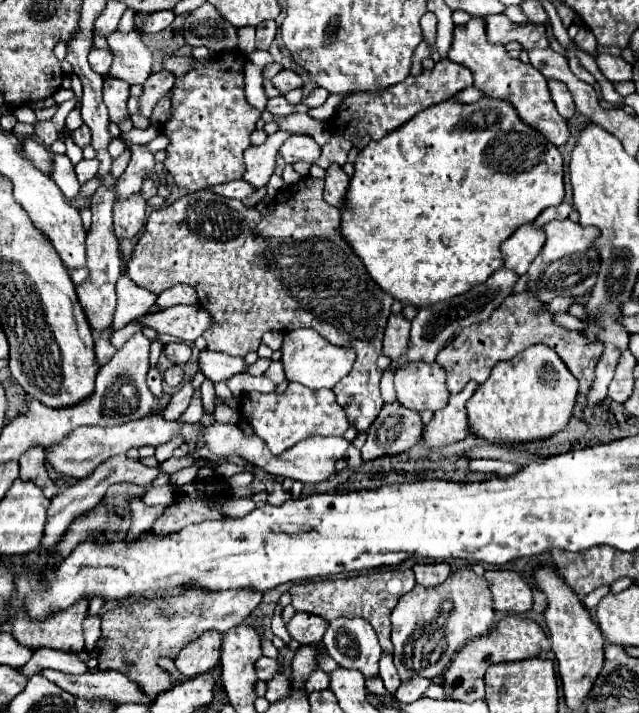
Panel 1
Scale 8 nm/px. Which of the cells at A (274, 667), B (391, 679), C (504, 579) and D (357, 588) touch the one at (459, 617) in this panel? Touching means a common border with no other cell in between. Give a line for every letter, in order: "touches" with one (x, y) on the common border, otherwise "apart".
A: apart
B: touches (396, 668)
C: touches (490, 593)
D: touches (390, 618)

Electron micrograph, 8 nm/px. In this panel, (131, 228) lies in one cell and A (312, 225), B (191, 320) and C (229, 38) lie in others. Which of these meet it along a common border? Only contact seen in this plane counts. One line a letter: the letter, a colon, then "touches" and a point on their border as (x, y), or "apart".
A: touches (144, 224)
B: apart
C: apart

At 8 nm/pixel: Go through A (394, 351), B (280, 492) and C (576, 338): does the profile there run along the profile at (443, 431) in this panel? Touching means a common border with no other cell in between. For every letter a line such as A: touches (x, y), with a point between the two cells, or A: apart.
A: apart
B: apart
C: touches (465, 386)

